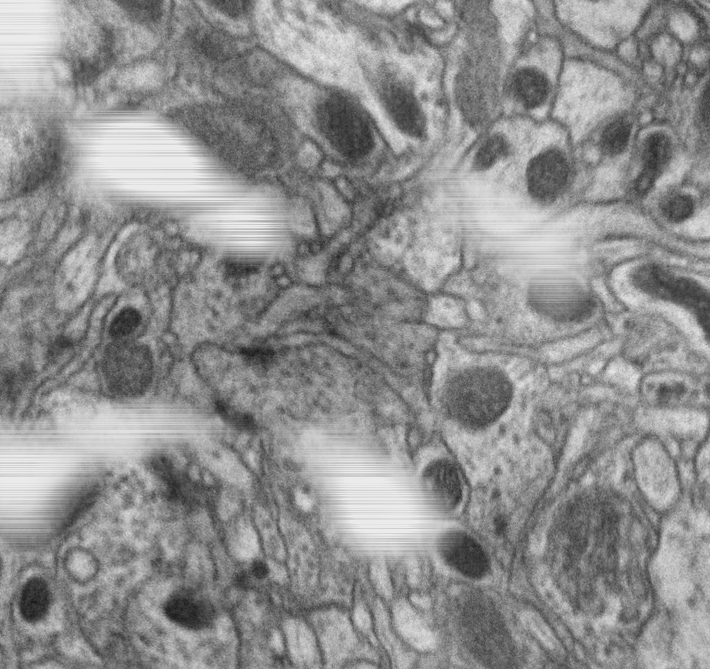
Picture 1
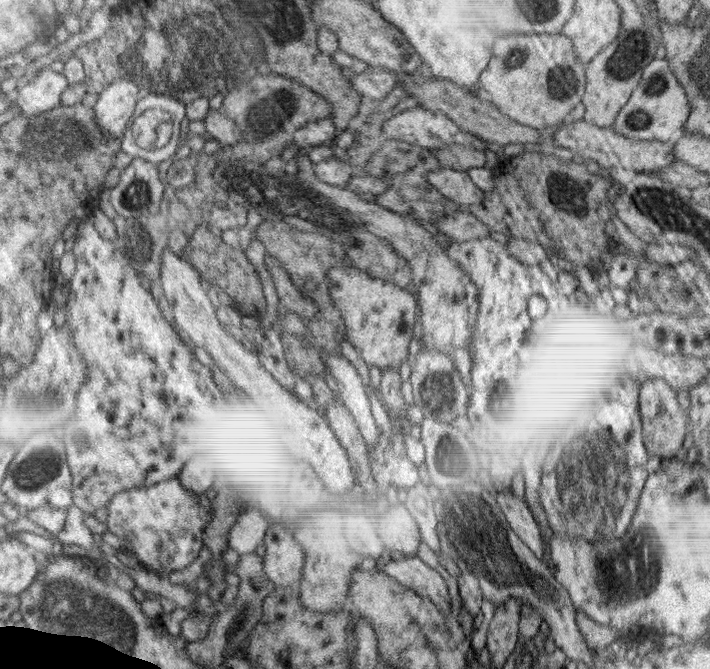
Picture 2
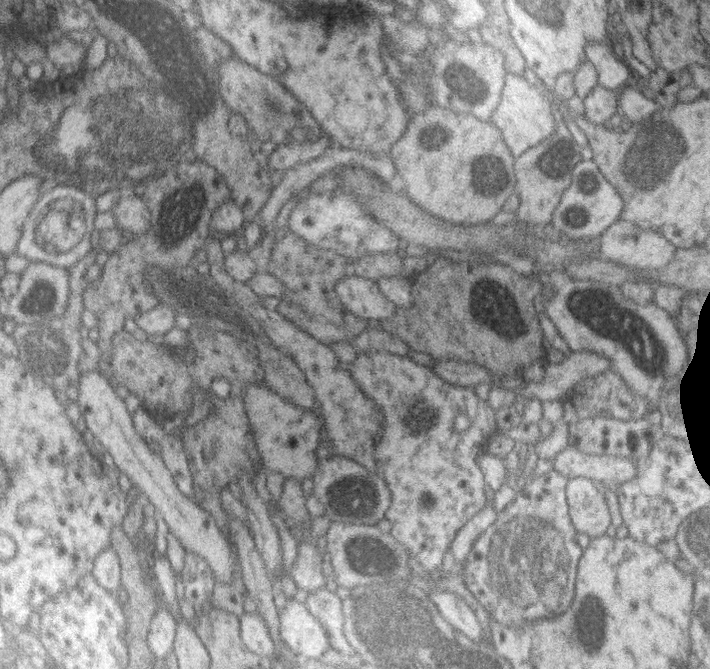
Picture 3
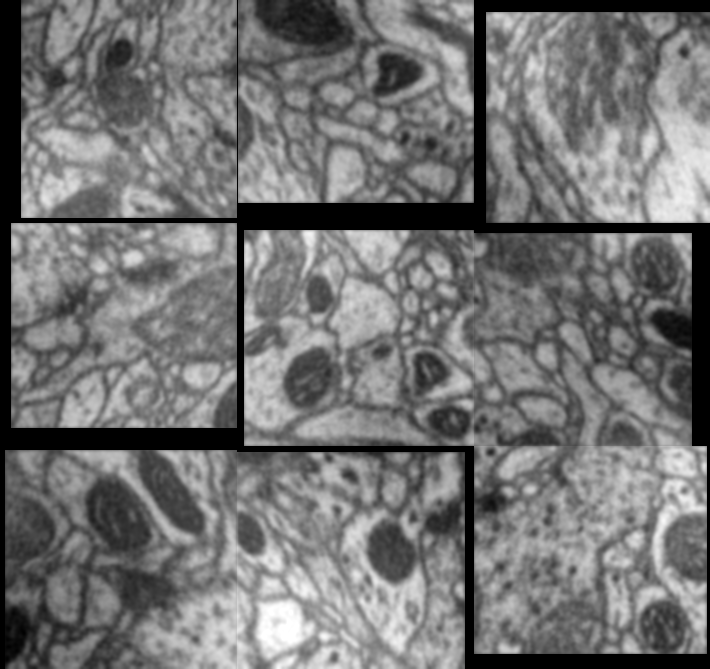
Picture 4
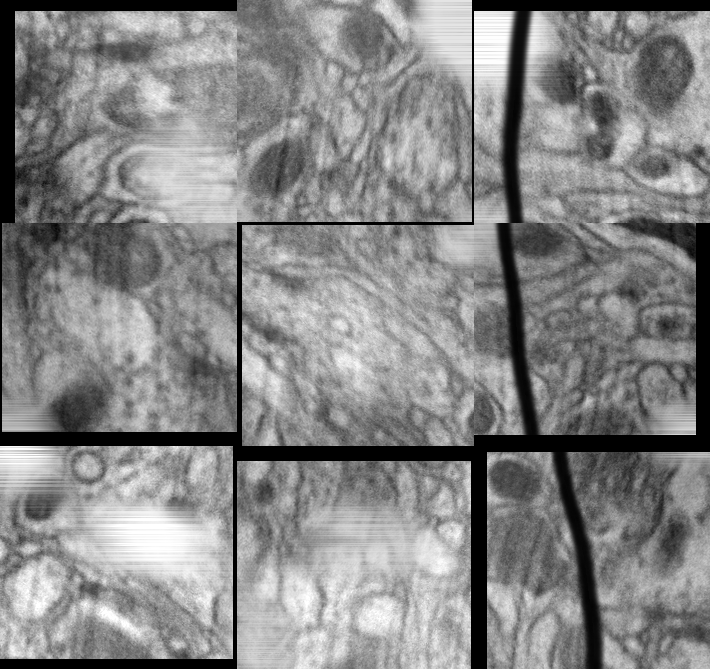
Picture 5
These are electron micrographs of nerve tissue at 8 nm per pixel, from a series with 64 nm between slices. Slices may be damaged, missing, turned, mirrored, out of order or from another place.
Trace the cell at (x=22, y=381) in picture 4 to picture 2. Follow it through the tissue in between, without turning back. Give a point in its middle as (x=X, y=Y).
(x=44, y=93)

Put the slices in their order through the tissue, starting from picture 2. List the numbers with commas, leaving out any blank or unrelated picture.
2, 3, 5, 1, 4

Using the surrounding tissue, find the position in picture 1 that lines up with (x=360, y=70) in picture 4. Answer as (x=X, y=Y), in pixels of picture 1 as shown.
(x=611, y=337)

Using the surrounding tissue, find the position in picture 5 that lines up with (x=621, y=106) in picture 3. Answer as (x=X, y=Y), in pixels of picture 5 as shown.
(x=623, y=22)

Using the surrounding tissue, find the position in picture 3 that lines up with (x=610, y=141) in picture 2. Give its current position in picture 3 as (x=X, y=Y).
(x=542, y=240)

